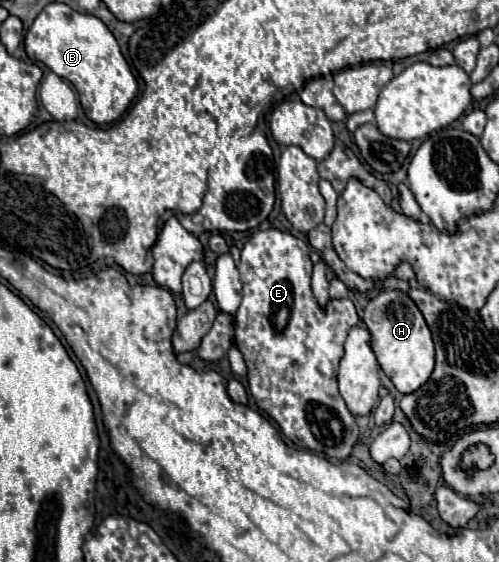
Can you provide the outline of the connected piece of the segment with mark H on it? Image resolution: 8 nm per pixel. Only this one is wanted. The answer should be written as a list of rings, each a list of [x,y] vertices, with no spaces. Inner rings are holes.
[[[382,291],[366,305],[362,321],[372,335],[376,359],[394,387],[404,395],[420,389],[434,371],[434,343],[432,333],[414,301],[402,291]]]

